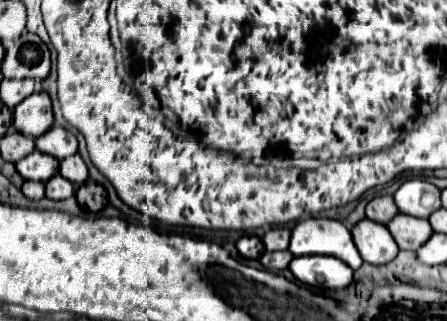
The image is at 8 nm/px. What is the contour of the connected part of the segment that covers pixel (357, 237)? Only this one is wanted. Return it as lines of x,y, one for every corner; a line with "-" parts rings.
370,218
360,220
352,228
352,238
356,242
356,248
360,250
362,260
368,264
388,264
400,250
390,230
380,222
372,222

